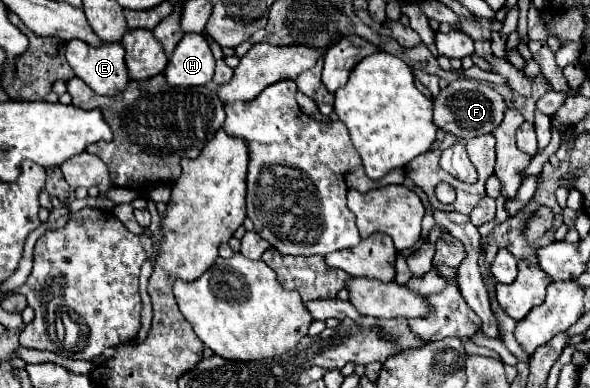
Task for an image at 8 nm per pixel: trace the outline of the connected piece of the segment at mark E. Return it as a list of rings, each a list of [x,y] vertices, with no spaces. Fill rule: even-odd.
[[[71,40],[65,56],[75,76],[81,78],[95,94],[113,96],[129,82],[125,50],[119,42],[93,48],[81,40]]]

